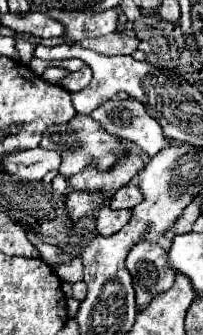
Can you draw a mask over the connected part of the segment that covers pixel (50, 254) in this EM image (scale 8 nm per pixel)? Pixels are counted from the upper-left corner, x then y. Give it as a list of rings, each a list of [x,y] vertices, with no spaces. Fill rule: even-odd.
[[[27,229],[27,237],[38,249],[40,253],[40,259],[42,261],[45,261],[45,263],[53,266],[57,261],[59,255],[62,253],[62,250],[57,246],[44,243],[40,240],[40,237],[29,231],[29,229]]]

